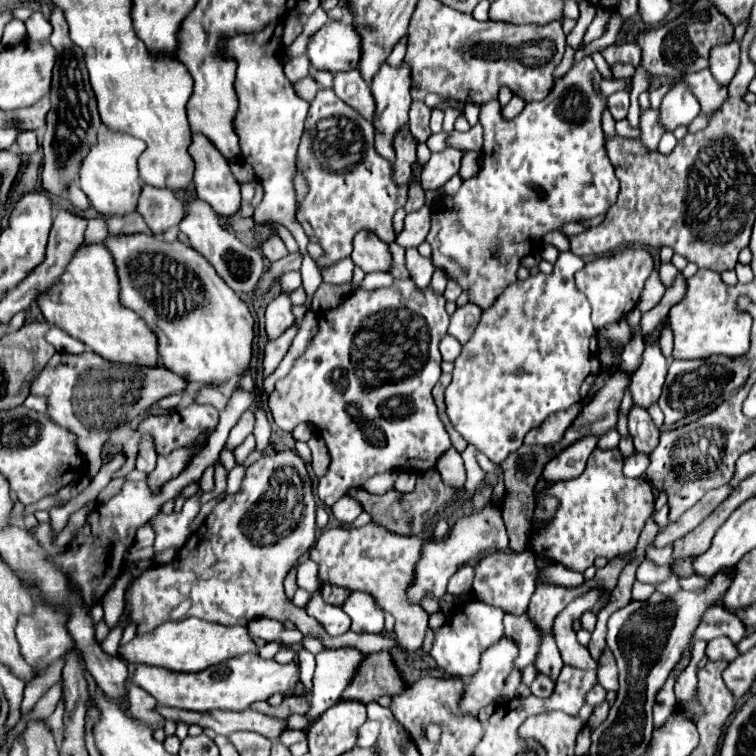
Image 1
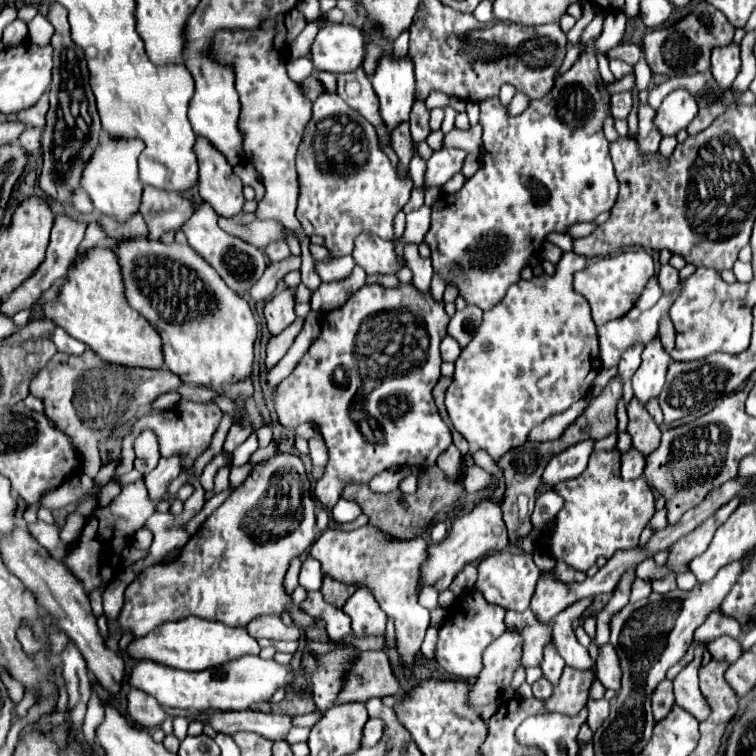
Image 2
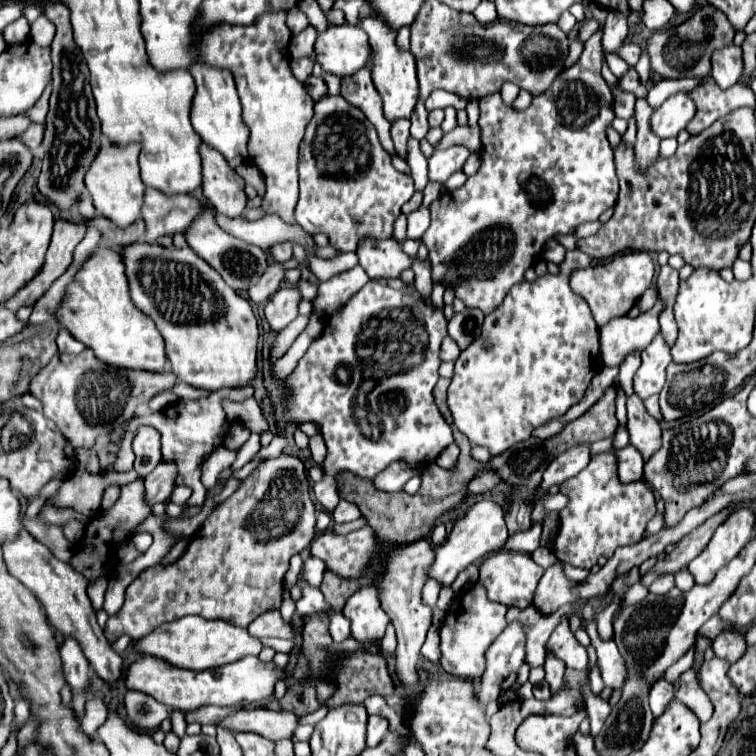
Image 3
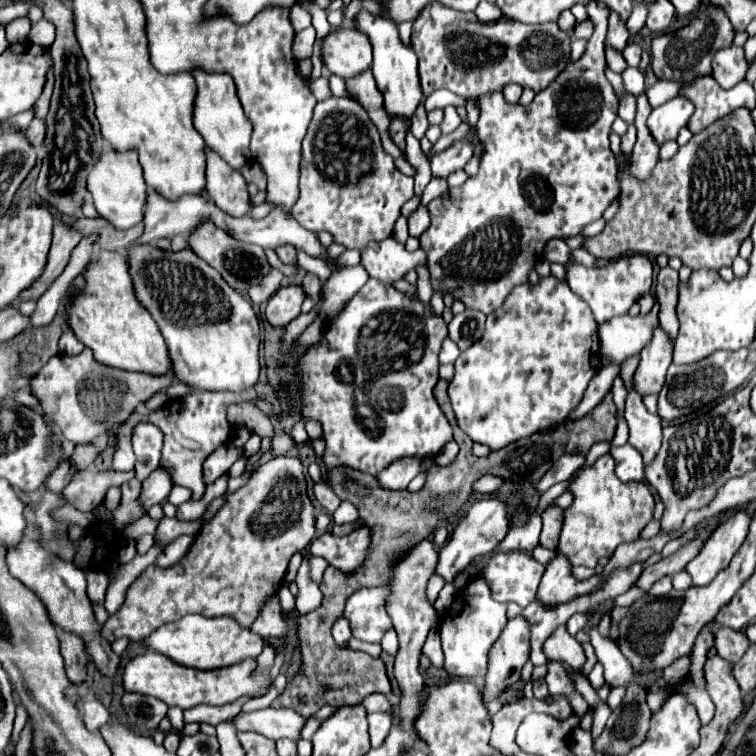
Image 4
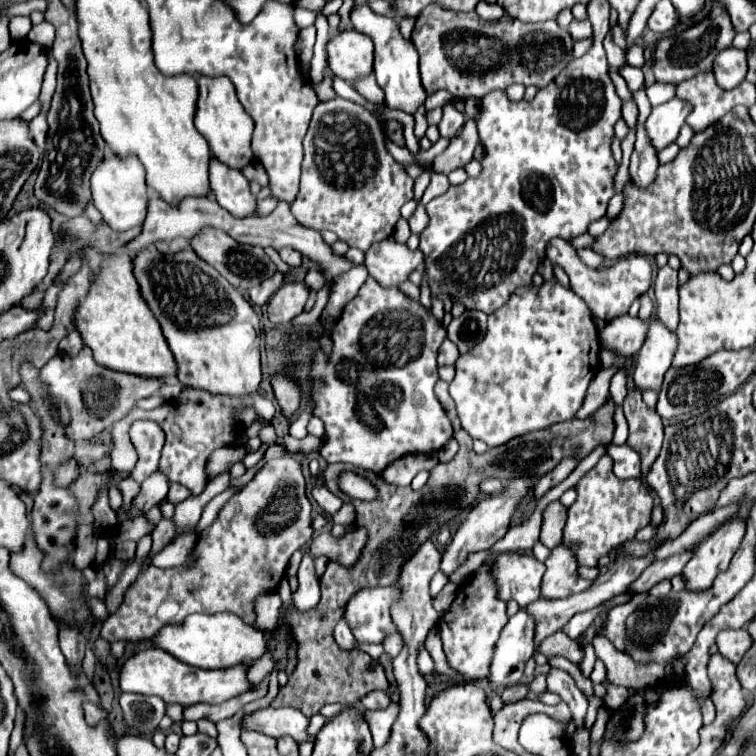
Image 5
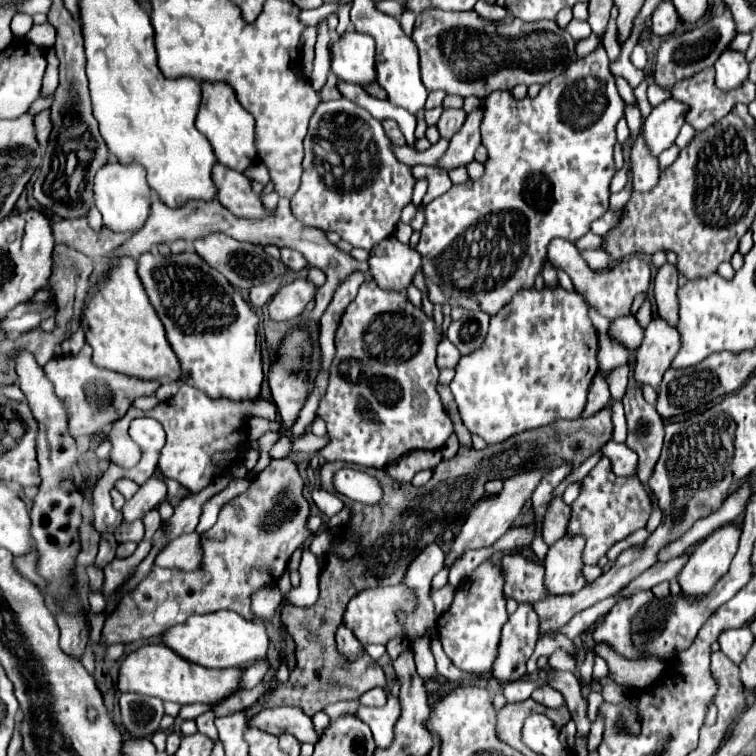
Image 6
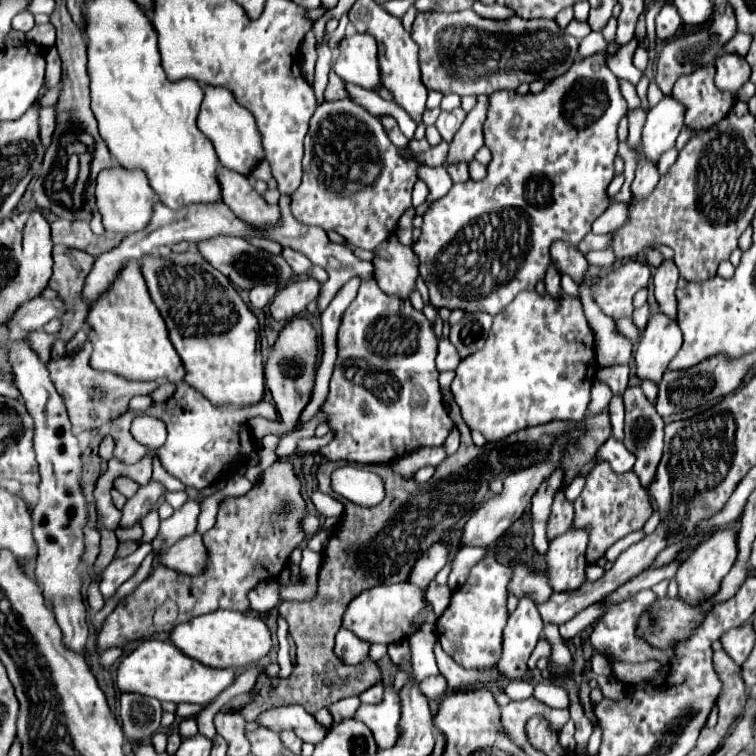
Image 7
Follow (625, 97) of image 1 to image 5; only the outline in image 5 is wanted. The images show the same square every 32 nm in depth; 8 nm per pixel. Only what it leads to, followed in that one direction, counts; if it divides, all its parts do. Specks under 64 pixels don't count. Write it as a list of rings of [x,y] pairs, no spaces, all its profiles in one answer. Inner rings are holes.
[[[634,100],[624,102],[624,106],[622,106],[622,118],[626,120],[626,124],[628,124],[630,128],[636,128],[636,120],[638,120],[638,108],[636,108]]]

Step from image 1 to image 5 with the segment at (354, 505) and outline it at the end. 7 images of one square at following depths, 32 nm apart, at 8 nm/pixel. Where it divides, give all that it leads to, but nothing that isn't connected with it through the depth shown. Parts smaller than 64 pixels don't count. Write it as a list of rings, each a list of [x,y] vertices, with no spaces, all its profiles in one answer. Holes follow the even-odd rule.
[[[344,504],[332,518],[332,524],[352,524],[354,522],[354,510],[350,508],[350,504]]]

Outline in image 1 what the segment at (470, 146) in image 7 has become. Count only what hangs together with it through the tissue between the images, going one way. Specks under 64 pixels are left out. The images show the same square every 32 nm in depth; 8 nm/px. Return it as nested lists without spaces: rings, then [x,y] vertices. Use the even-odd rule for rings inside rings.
[[[452,148],[432,154],[422,172],[422,188],[424,190],[442,188],[450,176],[458,174],[462,154],[464,154],[462,150],[452,150]]]

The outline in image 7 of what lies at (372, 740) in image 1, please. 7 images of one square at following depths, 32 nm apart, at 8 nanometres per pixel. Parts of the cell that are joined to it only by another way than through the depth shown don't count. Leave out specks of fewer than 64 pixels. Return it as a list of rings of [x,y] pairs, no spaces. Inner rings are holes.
[[[386,686],[382,702],[376,706],[360,704],[354,718],[372,730],[378,748],[392,748],[400,732],[400,694],[394,686]]]

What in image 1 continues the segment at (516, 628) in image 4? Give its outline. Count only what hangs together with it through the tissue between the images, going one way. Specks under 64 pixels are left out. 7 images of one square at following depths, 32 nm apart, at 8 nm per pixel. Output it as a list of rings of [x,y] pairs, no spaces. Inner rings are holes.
[[[502,636],[502,640],[492,644],[492,648],[488,648],[482,654],[480,670],[466,684],[464,700],[460,702],[460,706],[470,714],[478,714],[482,706],[494,702],[500,696],[506,678],[514,670],[512,668],[514,660],[516,660],[516,642],[508,636]]]

